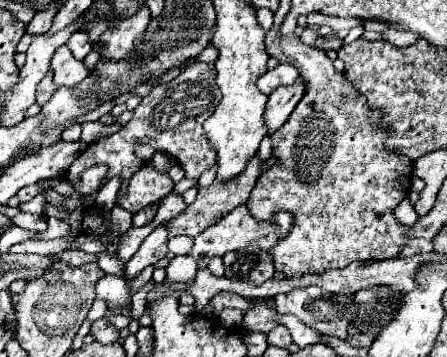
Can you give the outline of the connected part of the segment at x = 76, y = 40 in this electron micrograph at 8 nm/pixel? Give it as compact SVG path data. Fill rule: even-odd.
M74 31L72 37L68 39L66 47L72 51L72 55L74 55L76 59L84 59L84 57L90 53L90 49L92 49L92 45L88 43L86 35L82 35L82 31Z

